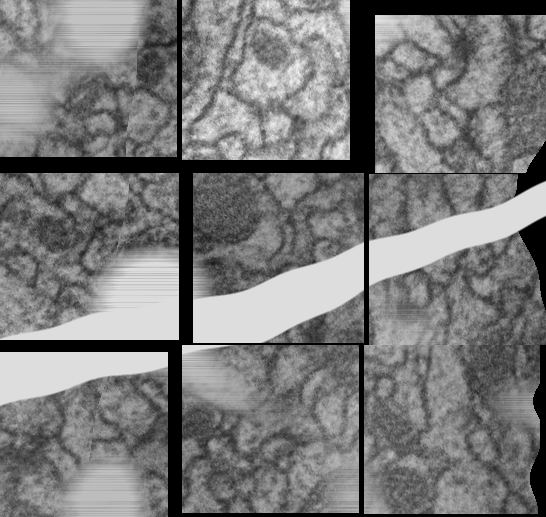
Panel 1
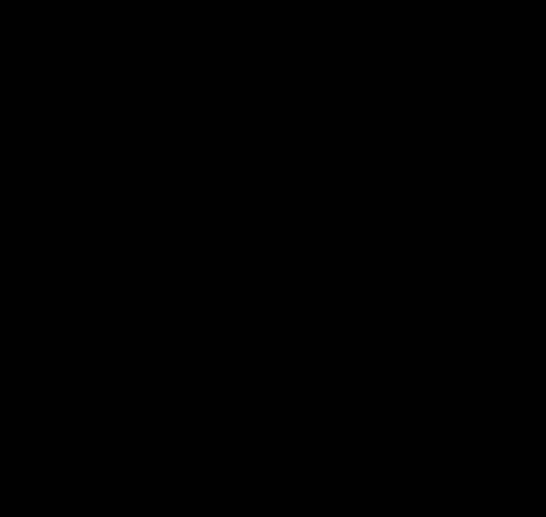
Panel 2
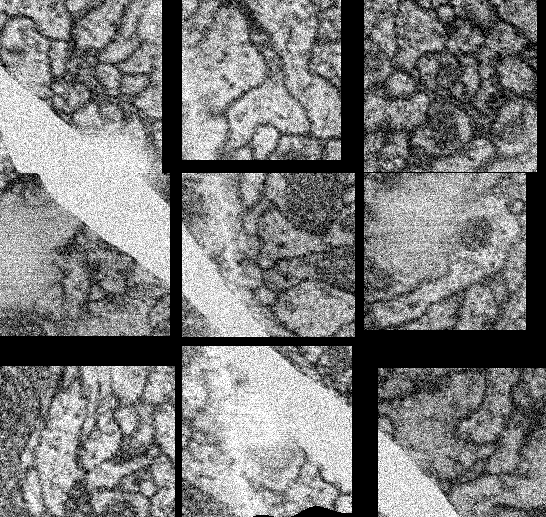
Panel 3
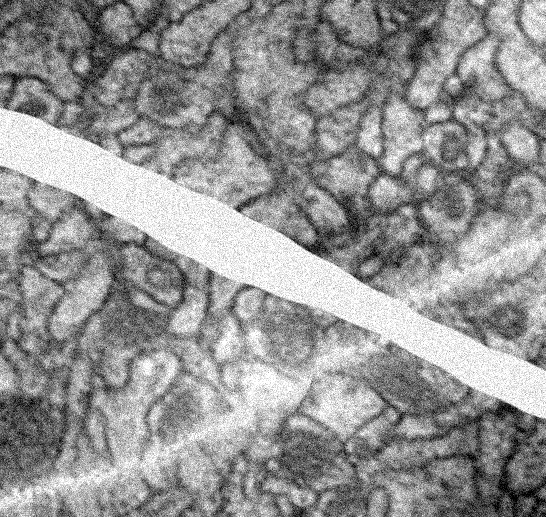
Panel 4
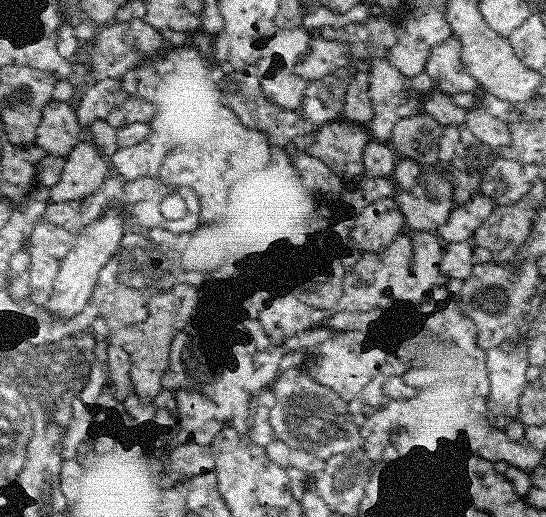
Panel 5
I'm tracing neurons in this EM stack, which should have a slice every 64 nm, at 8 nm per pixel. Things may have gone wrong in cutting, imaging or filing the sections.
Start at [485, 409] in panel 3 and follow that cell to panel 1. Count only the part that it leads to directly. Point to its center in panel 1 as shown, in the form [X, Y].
[84, 435]

